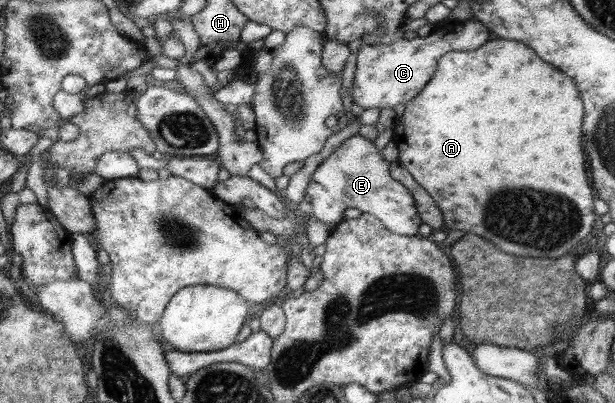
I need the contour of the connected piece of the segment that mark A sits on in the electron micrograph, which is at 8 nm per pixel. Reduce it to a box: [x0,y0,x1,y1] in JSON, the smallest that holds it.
[393,38,597,258]

